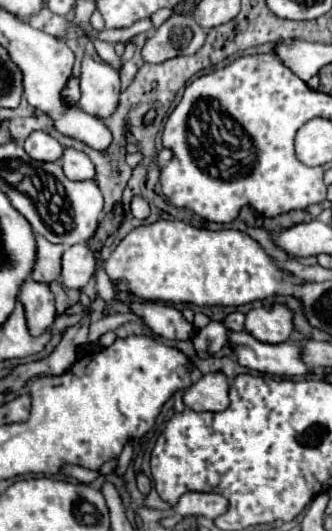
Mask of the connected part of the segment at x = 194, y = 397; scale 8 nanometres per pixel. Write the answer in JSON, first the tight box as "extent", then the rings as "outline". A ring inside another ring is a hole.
{"extent":[184,372,228,412],"outline":[[[222,372],[204,374],[184,392],[184,404],[196,412],[222,412],[228,408],[228,380]]]}

